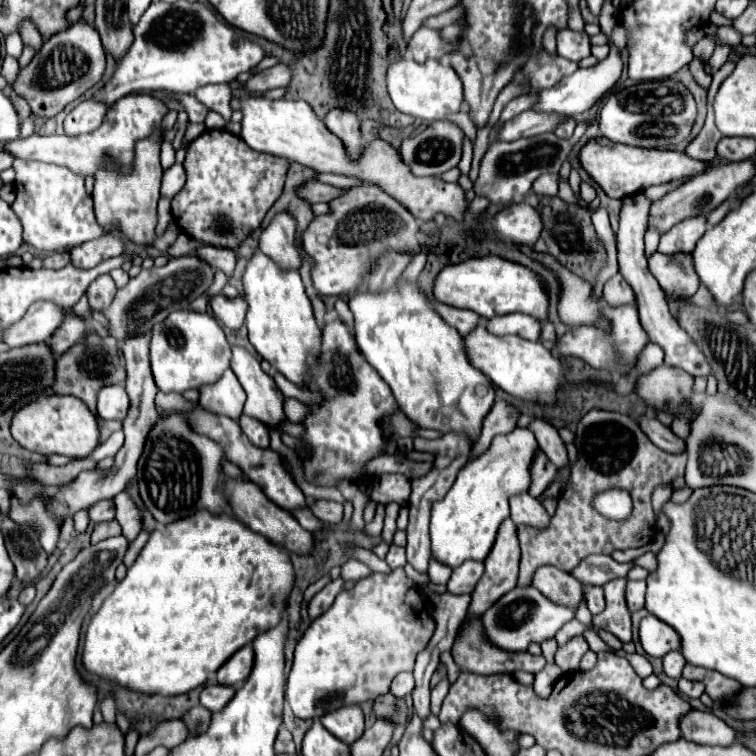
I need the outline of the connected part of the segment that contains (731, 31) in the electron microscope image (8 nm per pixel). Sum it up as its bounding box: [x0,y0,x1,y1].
[718,26,742,46]

